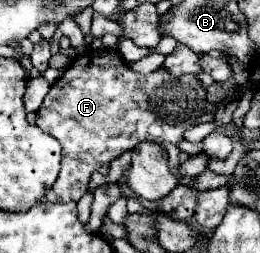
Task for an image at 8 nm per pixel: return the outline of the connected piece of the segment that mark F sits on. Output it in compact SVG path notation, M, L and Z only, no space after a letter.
M100 50L98 52L84 52L76 56L64 74L52 84L50 92L46 94L36 124L52 134L62 144L62 168L58 174L58 180L54 182L52 190L48 192L46 200L52 202L78 202L88 192L88 180L90 174L100 164L110 164L114 158L118 158L122 152L132 150L138 142L150 140L156 144L178 144L184 140L184 132L198 124L200 116L206 110L206 94L208 90L200 84L196 74L184 74L174 76L168 74L162 66L154 70L152 74L138 74L130 68L130 64L120 56L116 50Z

